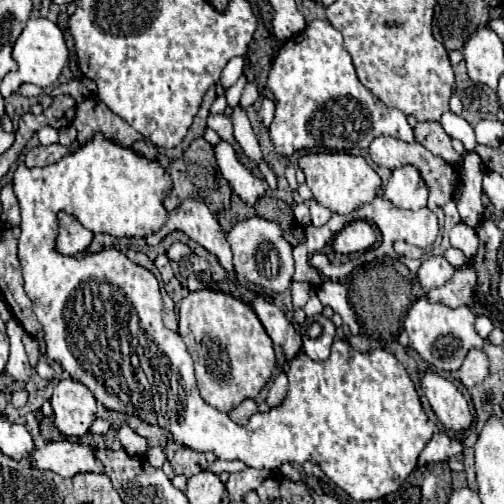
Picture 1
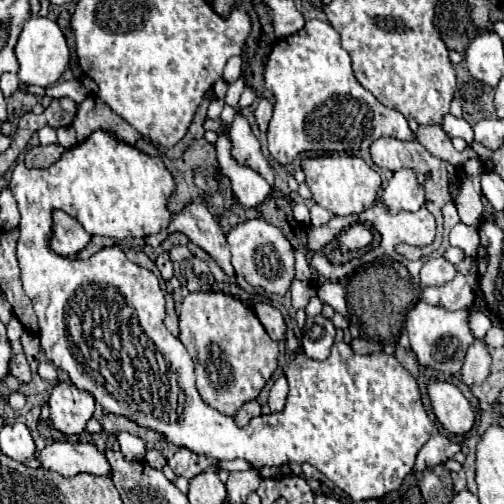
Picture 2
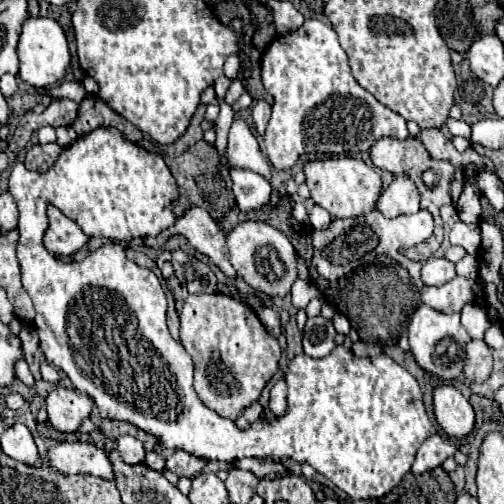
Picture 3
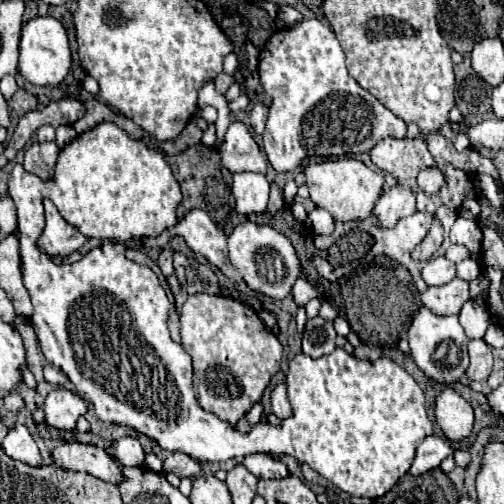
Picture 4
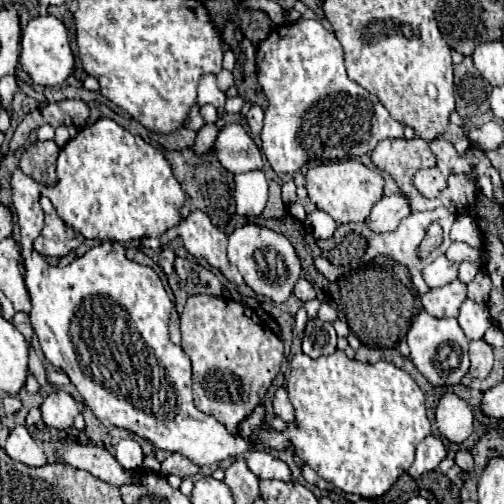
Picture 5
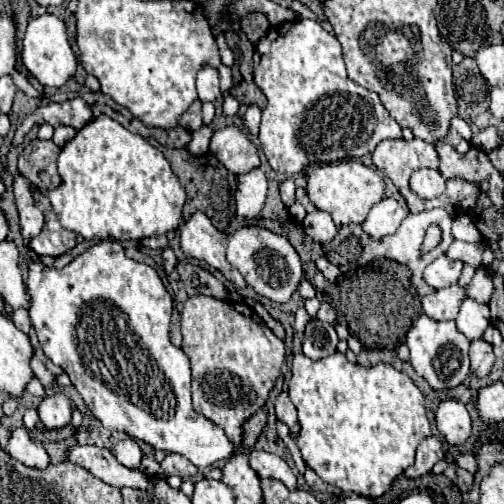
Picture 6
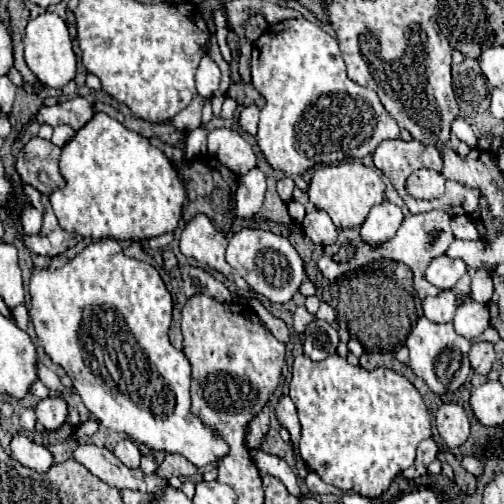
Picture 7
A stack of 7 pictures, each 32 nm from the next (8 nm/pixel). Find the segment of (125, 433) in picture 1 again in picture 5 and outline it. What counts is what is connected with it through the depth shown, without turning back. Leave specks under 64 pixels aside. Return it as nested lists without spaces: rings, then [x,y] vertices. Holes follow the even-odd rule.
[[[126,438],[126,440],[120,440],[116,444],[116,450],[114,450],[114,456],[116,460],[128,468],[128,470],[138,470],[142,466],[142,460],[144,460],[144,454],[140,450],[140,444],[132,438]]]

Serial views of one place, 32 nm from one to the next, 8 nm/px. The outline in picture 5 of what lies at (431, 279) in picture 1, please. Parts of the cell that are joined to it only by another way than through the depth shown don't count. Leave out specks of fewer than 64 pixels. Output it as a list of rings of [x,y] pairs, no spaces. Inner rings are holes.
[[[444,254],[424,268],[424,280],[430,288],[440,288],[458,278],[458,262],[450,262]]]

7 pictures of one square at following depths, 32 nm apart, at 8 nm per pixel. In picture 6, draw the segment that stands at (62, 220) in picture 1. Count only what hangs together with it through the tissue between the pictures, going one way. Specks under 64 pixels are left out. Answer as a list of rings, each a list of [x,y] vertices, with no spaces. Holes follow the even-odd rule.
[[[34,192],[34,202],[45,215],[42,232],[28,242],[28,248],[34,250],[38,256],[60,256],[66,254],[70,248],[76,246],[76,234],[62,228],[49,199],[42,192]]]

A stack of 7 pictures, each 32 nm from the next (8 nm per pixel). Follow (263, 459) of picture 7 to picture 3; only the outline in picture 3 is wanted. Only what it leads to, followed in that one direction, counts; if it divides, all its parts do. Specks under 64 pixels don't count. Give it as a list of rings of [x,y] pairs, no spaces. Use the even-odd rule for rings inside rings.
[[[242,458],[234,462],[236,468],[244,468],[250,470],[254,476],[258,478],[282,478],[288,474],[286,466],[282,462],[274,462],[274,460],[256,460],[256,458]]]

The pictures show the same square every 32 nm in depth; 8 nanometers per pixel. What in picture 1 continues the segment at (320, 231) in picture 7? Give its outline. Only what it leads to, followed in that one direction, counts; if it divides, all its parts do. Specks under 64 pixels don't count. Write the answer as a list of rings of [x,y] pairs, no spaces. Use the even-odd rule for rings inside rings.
[[[312,200],[312,204],[310,204],[310,214],[312,214],[312,224],[314,226],[326,224],[330,220],[330,216],[332,216],[332,212],[328,208],[320,206],[316,200]]]

